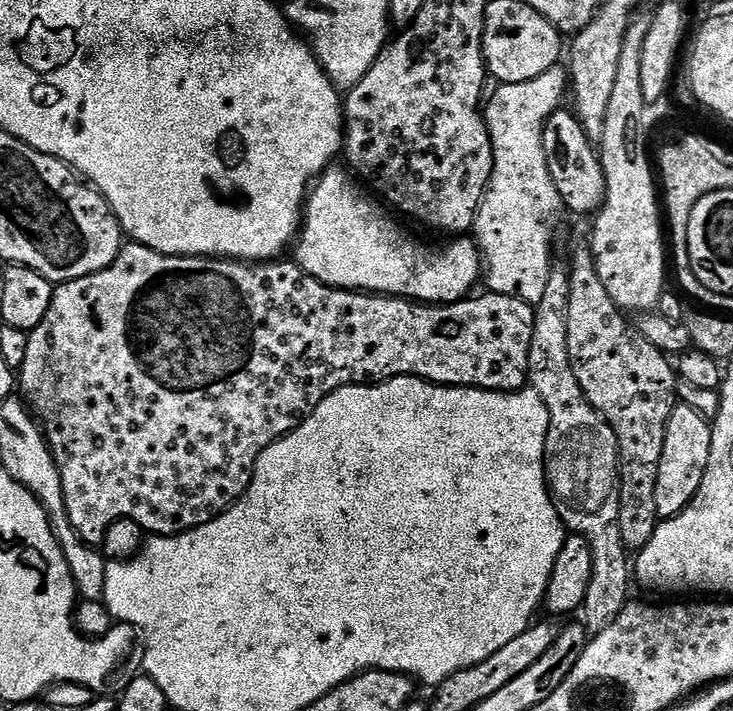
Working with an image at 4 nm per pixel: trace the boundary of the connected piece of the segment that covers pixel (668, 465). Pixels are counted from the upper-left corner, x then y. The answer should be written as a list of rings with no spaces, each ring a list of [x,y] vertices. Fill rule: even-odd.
[[[677,403],[666,422],[666,442],[662,446],[662,462],[658,466],[658,486],[654,490],[654,499],[658,506],[658,517],[676,516],[698,494],[706,466],[710,462],[712,445],[712,425],[698,410]]]

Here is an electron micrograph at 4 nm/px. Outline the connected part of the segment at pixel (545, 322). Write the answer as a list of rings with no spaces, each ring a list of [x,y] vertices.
[[[553,267],[550,278],[546,282],[546,291],[542,293],[542,298],[534,306],[536,317],[534,318],[534,338],[530,338],[528,384],[538,394],[538,398],[542,398],[542,402],[546,402],[546,410],[550,414],[550,426],[548,427],[546,446],[544,447],[544,474],[548,482],[548,495],[552,497],[554,510],[558,510],[560,521],[564,524],[565,529],[571,535],[586,538],[586,542],[590,546],[590,554],[594,558],[594,568],[590,574],[590,586],[586,586],[586,598],[584,599],[584,607],[582,609],[582,623],[588,629],[589,633],[595,634],[601,632],[629,604],[628,583],[630,585],[633,583],[634,572],[630,567],[630,553],[622,542],[622,530],[618,530],[618,510],[620,509],[620,451],[616,449],[618,438],[614,434],[612,427],[606,422],[606,418],[602,418],[602,414],[598,414],[598,410],[594,410],[594,406],[590,406],[586,394],[582,394],[582,386],[578,386],[578,378],[574,378],[574,370],[570,366],[570,341],[566,334],[566,330],[568,329],[568,311],[570,310],[570,278],[568,274],[569,269],[567,267]]]

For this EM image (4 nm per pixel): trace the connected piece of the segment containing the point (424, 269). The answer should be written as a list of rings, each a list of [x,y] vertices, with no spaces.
[[[329,167],[315,181],[306,200],[302,227],[294,244],[294,260],[303,272],[318,278],[323,284],[329,284],[331,288],[350,288],[381,296],[399,296],[422,304],[453,304],[465,299],[473,291],[471,288],[476,283],[481,283],[482,257],[475,239],[456,238],[453,239],[456,240],[453,244],[436,249],[428,244],[419,244],[388,217],[389,209],[379,199],[369,195],[343,167],[336,167]]]

